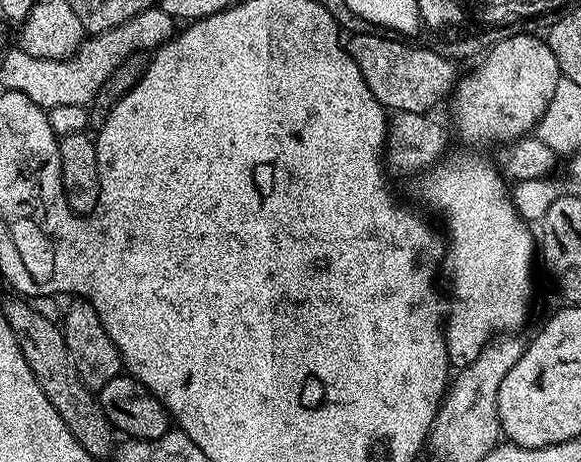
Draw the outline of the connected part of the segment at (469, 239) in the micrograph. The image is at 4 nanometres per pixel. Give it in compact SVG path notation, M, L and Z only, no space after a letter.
M465 158L462 162L449 162L443 167L443 164L434 165L432 169L425 175L426 178L421 182L421 194L429 201L429 206L433 210L438 210L445 217L445 230L447 235L447 245L445 248L445 257L443 259L443 274L449 277L449 286L453 289L453 303L450 304L449 310L447 306L447 321L444 323L445 343L447 344L447 352L449 353L449 365L453 368L469 366L475 360L475 356L479 356L483 352L483 348L488 346L494 338L498 336L508 335L515 332L519 326L523 325L529 318L529 301L533 298L533 254L535 258L535 234L532 234L530 223L526 222L517 212L517 207L510 201L511 194L505 190L506 179L503 177L502 171L497 170L491 163L480 162L479 159Z

